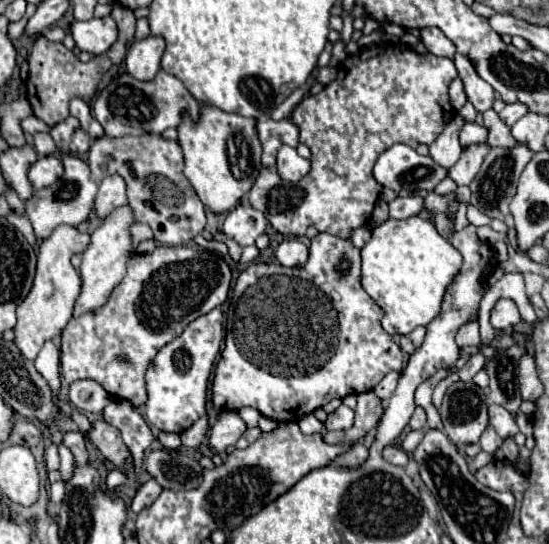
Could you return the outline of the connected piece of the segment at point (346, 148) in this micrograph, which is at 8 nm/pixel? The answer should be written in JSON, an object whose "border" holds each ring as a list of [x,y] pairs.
{"border":[[[397,44],[379,48],[363,48],[363,52],[347,56],[339,66],[337,78],[317,96],[305,96],[293,110],[291,120],[299,128],[299,140],[312,153],[311,172],[299,182],[299,188],[277,186],[277,174],[273,174],[273,170],[261,170],[255,180],[249,192],[249,202],[253,208],[261,210],[271,226],[283,236],[303,236],[307,226],[315,226],[319,232],[351,238],[355,226],[369,224],[371,212],[379,200],[381,186],[373,178],[373,166],[379,154],[397,142],[409,144],[411,148],[431,144],[455,116],[447,94],[449,82],[457,76],[453,60],[433,54],[417,54],[413,48]]]}

